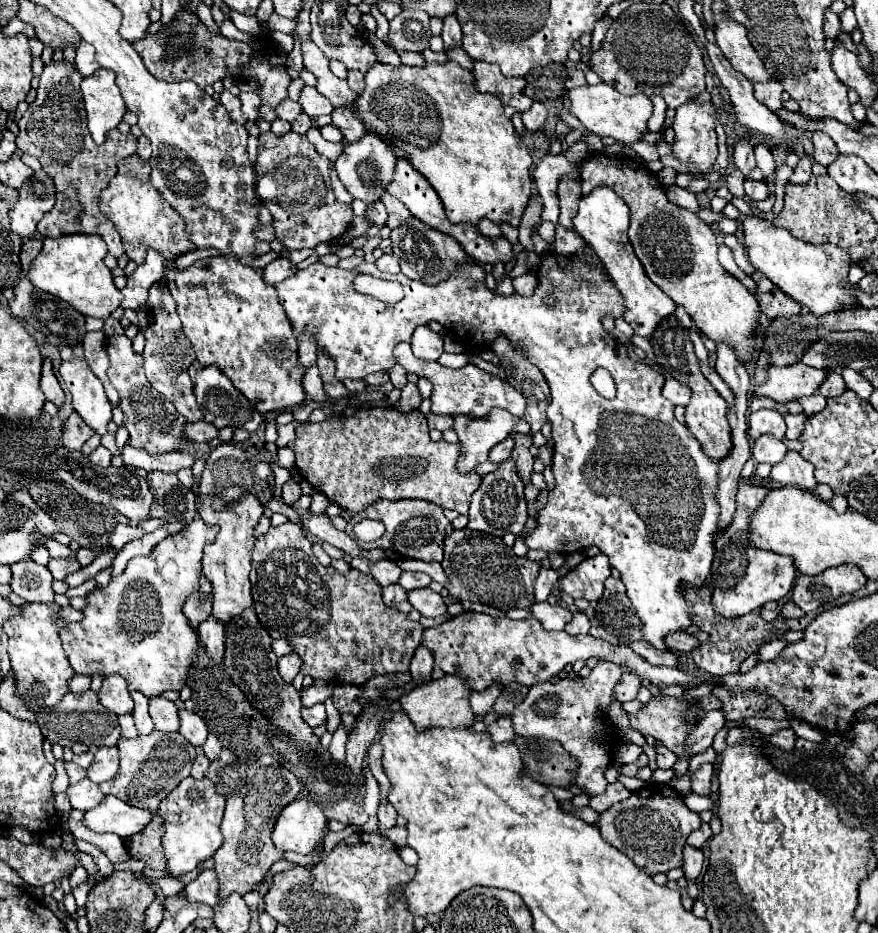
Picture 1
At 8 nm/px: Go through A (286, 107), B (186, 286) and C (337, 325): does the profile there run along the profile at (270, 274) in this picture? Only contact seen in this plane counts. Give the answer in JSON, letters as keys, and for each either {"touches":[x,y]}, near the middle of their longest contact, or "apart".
{"A":"apart","B":{"touches":[264,280]},"C":{"touches":[285,278]}}

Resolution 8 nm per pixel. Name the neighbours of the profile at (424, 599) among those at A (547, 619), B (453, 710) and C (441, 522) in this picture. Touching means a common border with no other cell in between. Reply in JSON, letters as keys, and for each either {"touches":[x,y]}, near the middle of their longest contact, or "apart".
{"A":"apart","B":"apart","C":"apart"}

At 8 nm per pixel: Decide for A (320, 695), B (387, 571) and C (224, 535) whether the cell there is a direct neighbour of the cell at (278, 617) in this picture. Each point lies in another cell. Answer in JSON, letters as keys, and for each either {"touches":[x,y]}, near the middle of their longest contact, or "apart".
{"A":{"touches":[324,679]},"B":{"touches":[368,575]},"C":{"touches":[250,573]}}

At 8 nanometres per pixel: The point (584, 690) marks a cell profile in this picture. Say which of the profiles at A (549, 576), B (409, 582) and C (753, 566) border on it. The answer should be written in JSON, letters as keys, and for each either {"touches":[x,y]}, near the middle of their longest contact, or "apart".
{"A":"apart","B":"apart","C":"apart"}

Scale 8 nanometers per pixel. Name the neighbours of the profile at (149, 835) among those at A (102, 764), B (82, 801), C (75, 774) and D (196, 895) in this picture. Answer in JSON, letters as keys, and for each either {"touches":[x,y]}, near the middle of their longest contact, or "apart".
{"A":"apart","B":"apart","C":"apart","D":"apart"}

